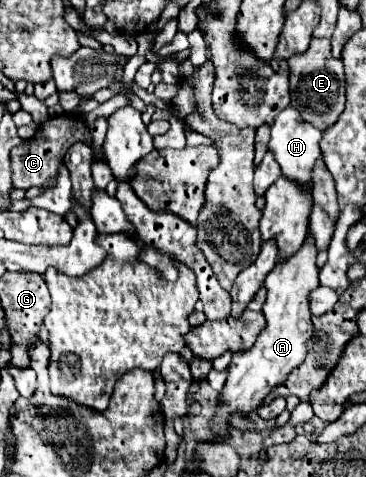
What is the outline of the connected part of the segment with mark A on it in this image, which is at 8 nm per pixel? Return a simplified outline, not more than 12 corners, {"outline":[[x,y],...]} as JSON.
{"outline":[[317,249],[265,279],[267,325],[233,353],[209,427],[227,439],[233,413],[251,415],[287,381],[313,337],[307,295]]}

